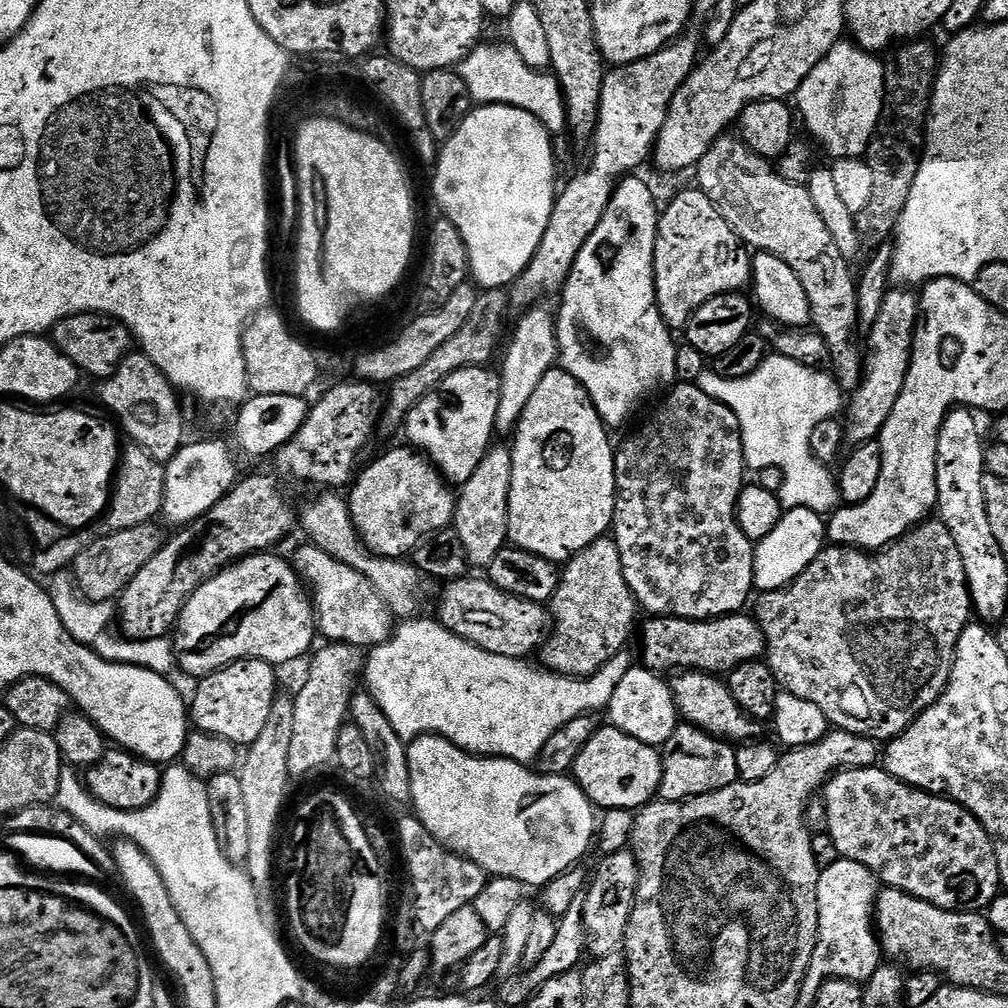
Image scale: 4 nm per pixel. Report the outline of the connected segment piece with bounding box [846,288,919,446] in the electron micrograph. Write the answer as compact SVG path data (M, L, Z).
M889 289L880 306L875 322L867 329L868 356L863 357L862 371L858 376L856 391L851 393L846 404L846 440L849 445L867 444L875 441L884 427L886 418L902 394L902 386L908 373L908 357L912 354L913 334L919 303L912 293Z

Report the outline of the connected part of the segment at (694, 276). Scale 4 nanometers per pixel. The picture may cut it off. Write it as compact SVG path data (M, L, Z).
M680 192L669 202L668 209L659 213L654 278L656 305L669 330L687 329L692 315L715 296L736 294L749 287L752 279L749 253L704 192Z

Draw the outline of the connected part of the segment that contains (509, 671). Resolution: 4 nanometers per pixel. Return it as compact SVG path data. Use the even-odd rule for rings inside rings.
M420 619L401 623L404 625L401 628L399 625L385 644L378 644L371 649L362 672L362 676L368 679L368 695L405 742L411 742L417 736L440 736L473 756L517 760L527 765L539 757L542 746L550 742L550 734L554 734L554 730L566 726L566 722L579 716L599 713L599 708L600 711L607 709L618 682L622 682L634 664L633 657L631 660L629 653L623 651L589 676L559 676L538 666L531 668L529 661L524 658L515 660L490 654L455 636L435 619Z

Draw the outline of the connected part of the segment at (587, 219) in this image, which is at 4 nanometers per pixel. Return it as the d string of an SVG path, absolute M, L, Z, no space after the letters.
M677 38L668 47L659 48L646 58L618 64L605 71L596 128L590 137L592 161L565 188L563 185L559 189L538 250L524 273L511 285L513 305L532 306L539 301L536 300L539 296L559 293L563 289L586 238L590 238L590 234L594 234L594 226L602 222L612 191L623 177L635 173L639 164L647 160L649 163L658 134L668 117L670 102L698 63L695 42L684 39Z

